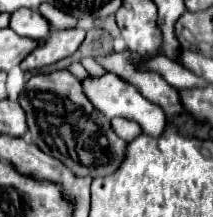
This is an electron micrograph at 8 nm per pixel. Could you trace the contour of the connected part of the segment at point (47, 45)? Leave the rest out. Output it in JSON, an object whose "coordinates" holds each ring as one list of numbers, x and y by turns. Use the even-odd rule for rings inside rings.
{"coordinates":[[69,28,69,30,51,30,47,38,39,42,39,46,21,62,23,70,39,70,49,66,65,56,71,56,85,38,83,28]]}

